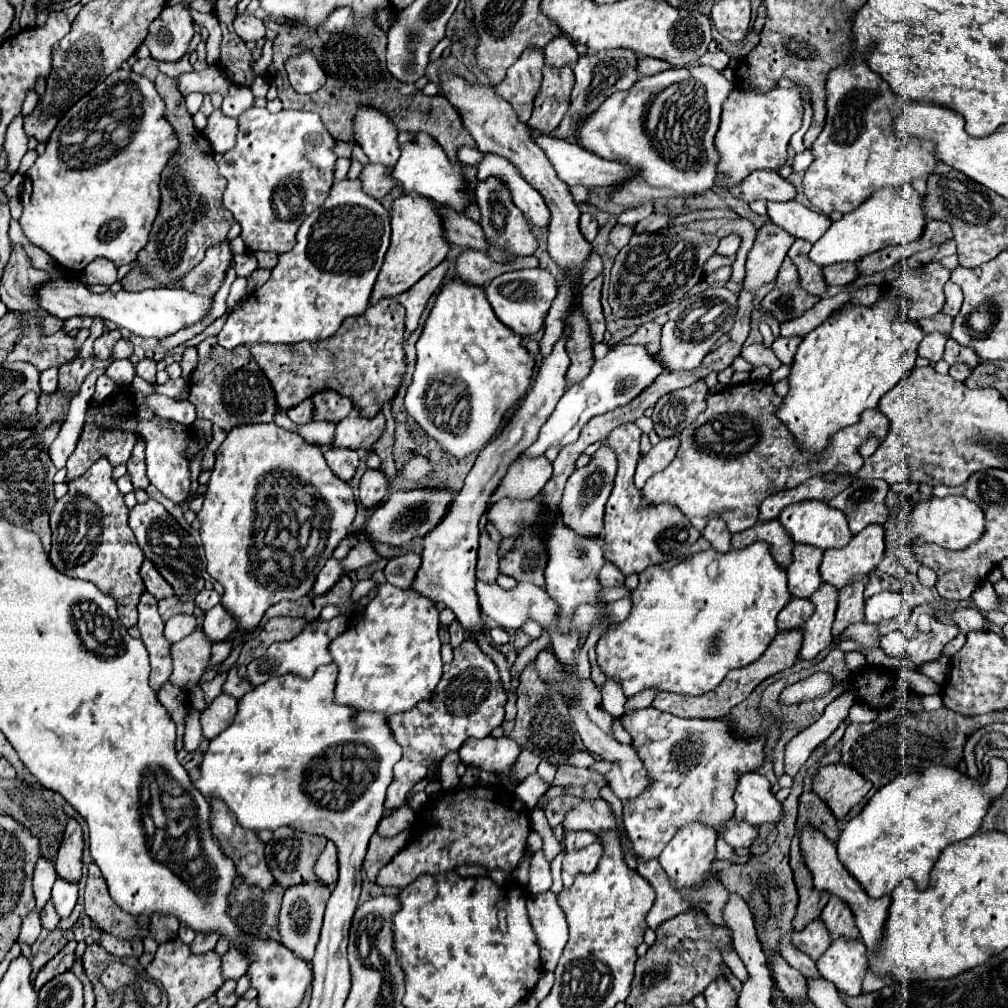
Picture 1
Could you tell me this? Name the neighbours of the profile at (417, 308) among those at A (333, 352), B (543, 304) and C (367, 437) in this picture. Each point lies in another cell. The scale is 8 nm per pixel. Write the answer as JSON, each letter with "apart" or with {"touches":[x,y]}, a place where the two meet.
{"A":{"touches":[405,311]},"B":"apart","C":"apart"}

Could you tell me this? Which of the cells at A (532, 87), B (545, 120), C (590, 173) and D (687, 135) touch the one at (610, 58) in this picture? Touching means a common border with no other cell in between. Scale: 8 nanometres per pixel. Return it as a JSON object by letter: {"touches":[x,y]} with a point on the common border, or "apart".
{"A":"apart","B":{"touches":[570,98]},"C":{"touches":[559,137]},"D":{"touches":[610,95]}}

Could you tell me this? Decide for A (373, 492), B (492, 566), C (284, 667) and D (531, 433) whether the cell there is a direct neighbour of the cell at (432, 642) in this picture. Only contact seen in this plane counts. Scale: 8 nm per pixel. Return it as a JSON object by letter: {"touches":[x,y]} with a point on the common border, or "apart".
{"A":"apart","B":"apart","C":{"touches":[332,640]},"D":{"touches":[423,594]}}

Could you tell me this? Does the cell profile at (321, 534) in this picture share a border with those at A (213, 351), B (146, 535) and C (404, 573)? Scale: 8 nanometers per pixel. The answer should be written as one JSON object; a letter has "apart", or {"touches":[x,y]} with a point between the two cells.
{"A":{"touches":[231,430]},"B":{"touches":[202,557]},"C":"apart"}

